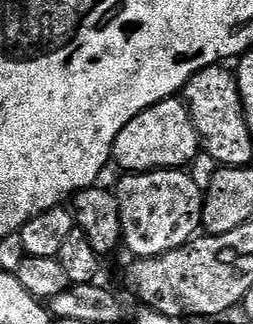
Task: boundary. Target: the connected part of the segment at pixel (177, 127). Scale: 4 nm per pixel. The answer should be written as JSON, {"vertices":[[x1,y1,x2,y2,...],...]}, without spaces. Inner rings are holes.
{"vertices":[[180,96,147,107,119,135,113,144,112,164,125,169,126,174,147,173,150,169,181,169,199,153,199,138,189,109]]}

